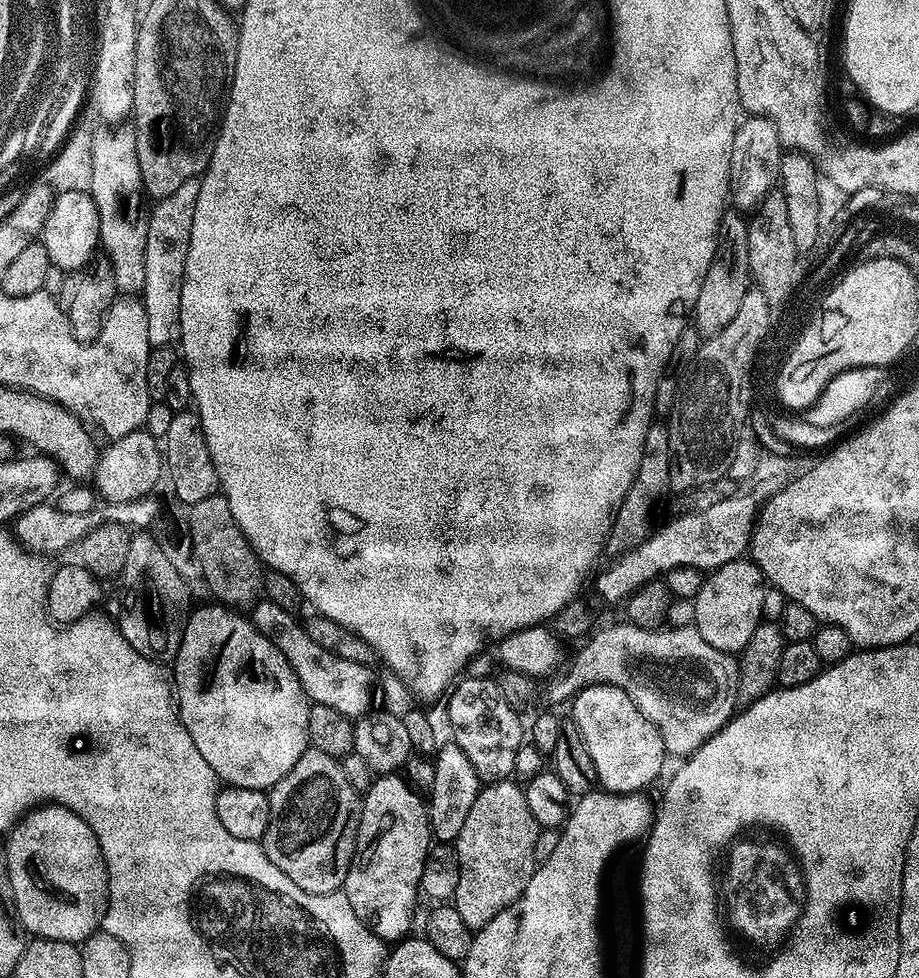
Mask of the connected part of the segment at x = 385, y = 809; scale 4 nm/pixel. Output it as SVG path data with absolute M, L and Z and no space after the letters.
M380 774L363 793L360 806L360 829L356 835L356 854L346 874L343 891L354 906L354 914L379 940L399 942L409 935L412 915L416 912L416 895L421 895L420 879L427 864L434 837L429 824L429 805L425 797L403 775Z

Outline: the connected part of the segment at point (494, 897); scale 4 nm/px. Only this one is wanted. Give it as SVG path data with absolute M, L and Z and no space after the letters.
M515 779L494 780L481 787L454 843L460 864L454 906L468 928L484 928L486 922L523 894L538 867L536 843L540 835L541 826L534 822L534 814L530 814L530 806L526 806L524 789Z

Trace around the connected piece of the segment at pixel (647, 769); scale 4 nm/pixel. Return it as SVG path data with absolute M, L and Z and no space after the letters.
M595 684L582 689L571 701L571 723L576 725L594 758L599 787L605 792L640 794L664 768L666 751L659 730L639 712L638 706L618 686Z

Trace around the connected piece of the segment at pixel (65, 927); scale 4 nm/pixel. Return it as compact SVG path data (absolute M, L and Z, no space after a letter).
M49 802L24 813L7 833L8 845L2 848L6 858L16 913L29 937L61 940L79 945L103 925L108 909L108 867L94 830L78 814L61 804Z

